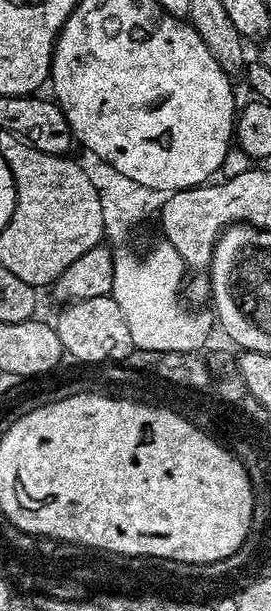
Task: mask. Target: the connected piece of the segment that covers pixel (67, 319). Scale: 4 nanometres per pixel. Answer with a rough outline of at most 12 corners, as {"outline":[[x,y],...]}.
{"outline":[[110,295],[61,307],[63,351],[118,364],[135,349]]}

